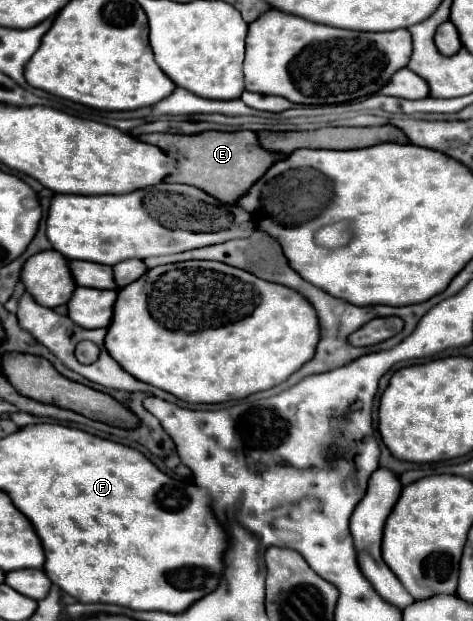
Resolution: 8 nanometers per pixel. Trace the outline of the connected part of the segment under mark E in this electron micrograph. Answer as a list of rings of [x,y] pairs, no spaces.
[[[205,131],[197,135],[173,135],[173,133],[151,133],[139,137],[145,143],[157,145],[165,153],[177,157],[177,169],[165,181],[169,183],[189,183],[205,193],[217,197],[223,203],[237,203],[251,185],[265,175],[265,171],[279,159],[285,159],[285,153],[273,153],[259,145],[259,137],[253,131],[237,133],[219,133]]]

